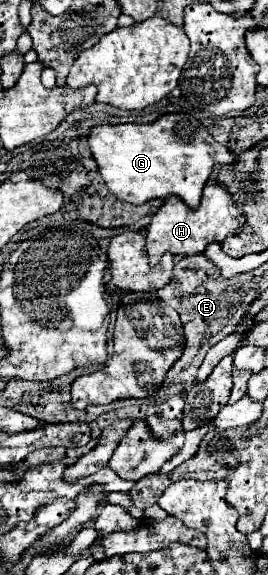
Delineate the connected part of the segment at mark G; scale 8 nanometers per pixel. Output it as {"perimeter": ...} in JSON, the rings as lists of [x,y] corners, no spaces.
{"perimeter":[[[188,113],[162,115],[154,123],[100,123],[90,129],[86,139],[110,195],[132,205],[176,195],[194,209],[200,203],[202,187],[212,167],[216,163],[234,163],[230,149],[218,143],[210,131]]]}

